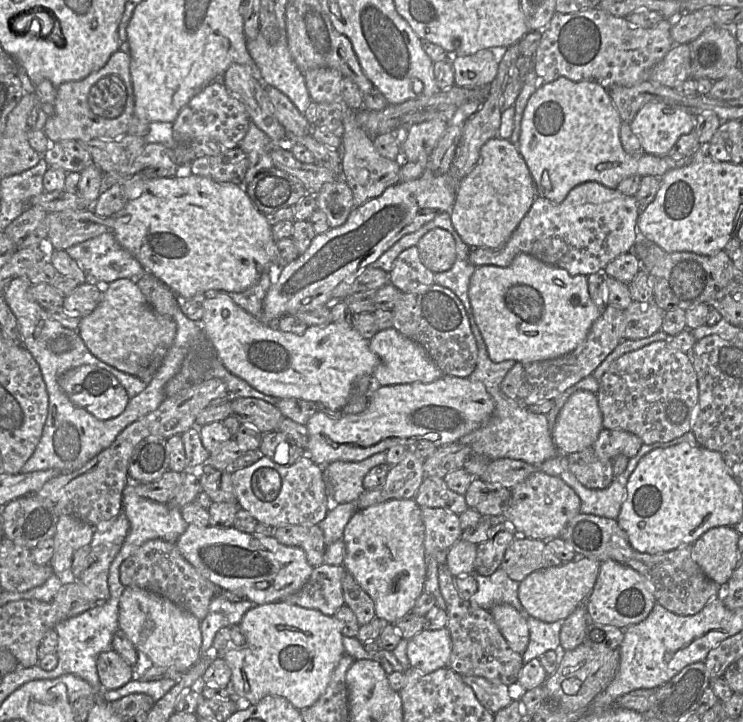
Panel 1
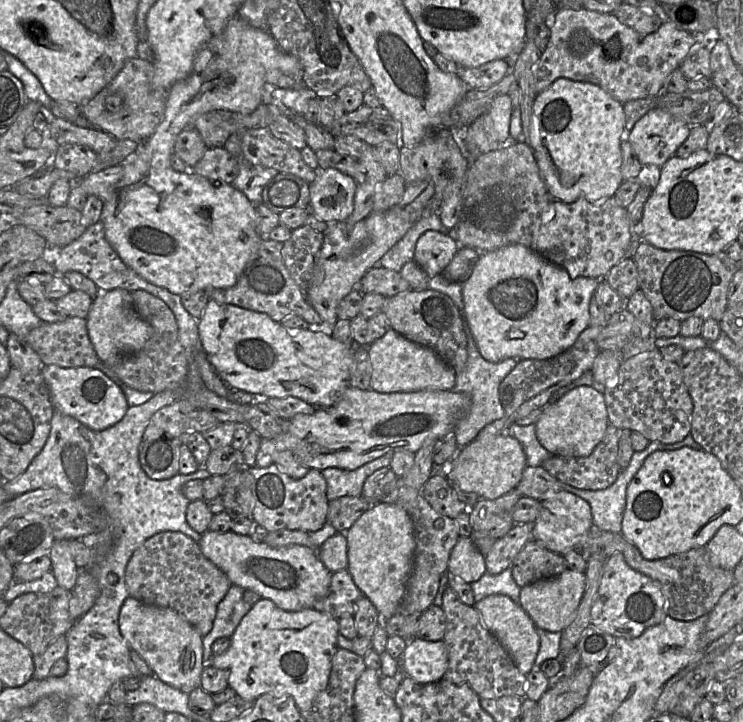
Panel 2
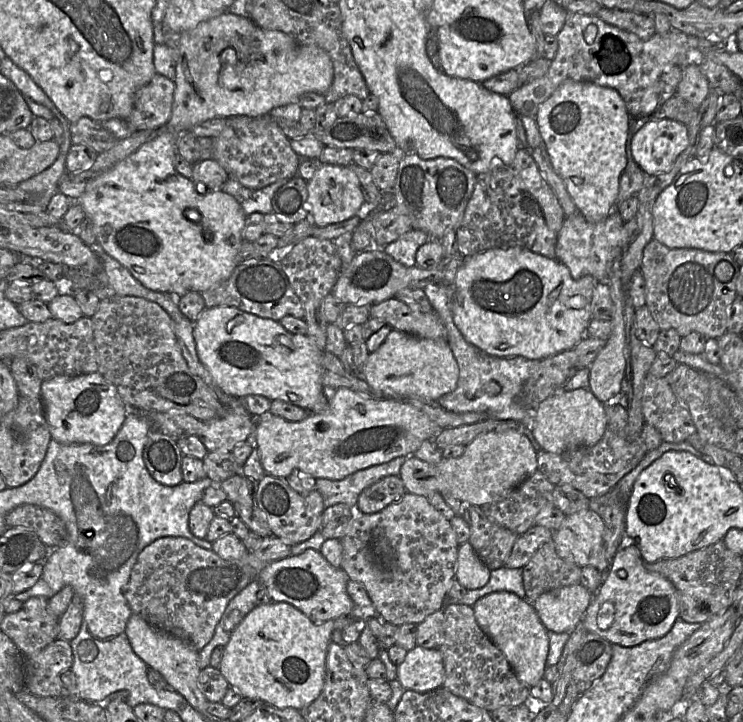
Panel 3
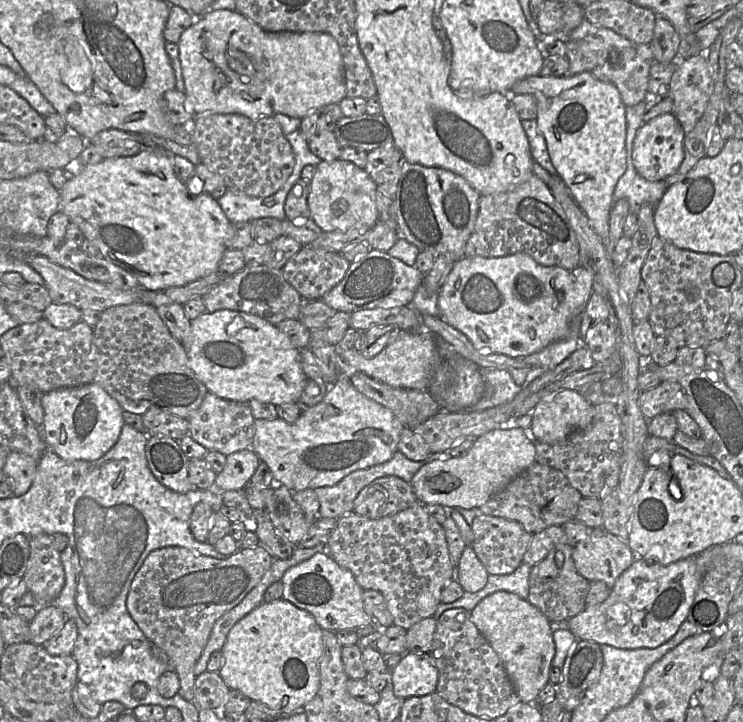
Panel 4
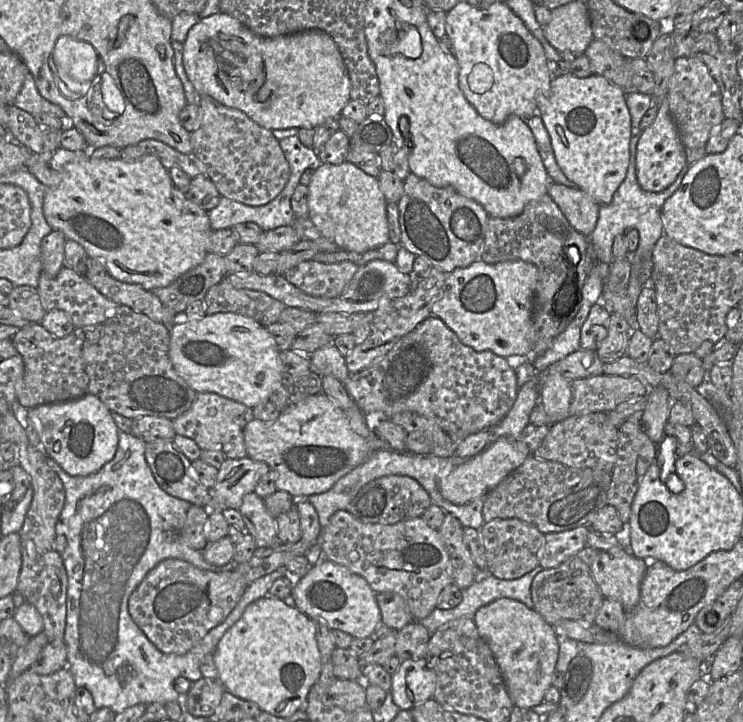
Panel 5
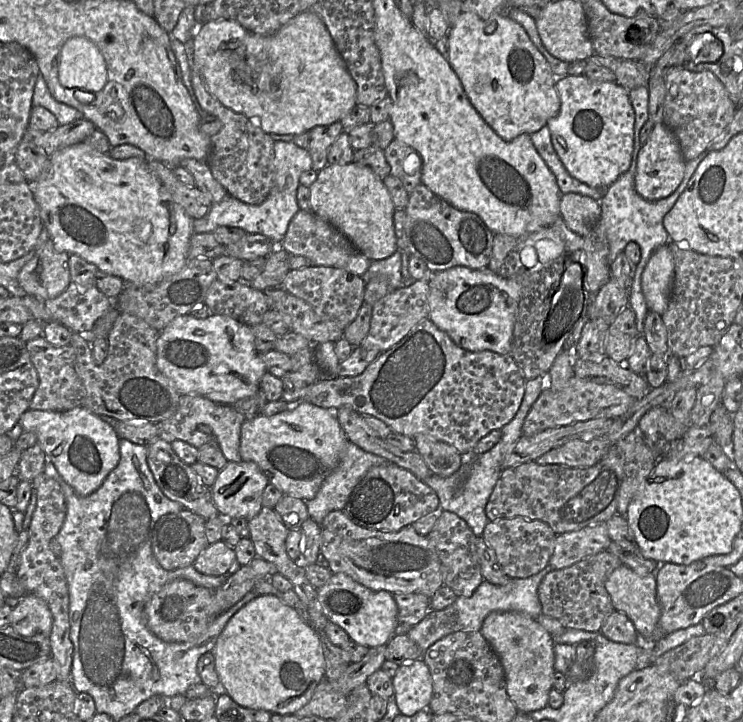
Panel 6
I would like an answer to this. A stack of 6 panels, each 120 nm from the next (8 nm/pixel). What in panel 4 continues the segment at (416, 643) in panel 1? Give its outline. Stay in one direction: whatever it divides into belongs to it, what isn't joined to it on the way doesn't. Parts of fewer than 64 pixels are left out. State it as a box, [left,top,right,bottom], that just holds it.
[392,653,439,697]

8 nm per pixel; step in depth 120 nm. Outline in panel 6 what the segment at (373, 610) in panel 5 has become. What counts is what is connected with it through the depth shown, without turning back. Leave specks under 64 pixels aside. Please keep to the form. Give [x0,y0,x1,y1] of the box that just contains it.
[317,572,398,649]

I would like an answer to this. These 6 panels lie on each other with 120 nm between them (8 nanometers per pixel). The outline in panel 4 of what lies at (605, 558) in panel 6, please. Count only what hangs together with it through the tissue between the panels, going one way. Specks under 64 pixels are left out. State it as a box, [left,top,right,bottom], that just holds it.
[528,543,590,629]

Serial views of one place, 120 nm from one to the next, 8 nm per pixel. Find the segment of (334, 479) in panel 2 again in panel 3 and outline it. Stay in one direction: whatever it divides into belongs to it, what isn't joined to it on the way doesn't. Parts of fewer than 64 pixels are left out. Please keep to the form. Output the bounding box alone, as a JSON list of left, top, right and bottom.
[315,456,406,508]

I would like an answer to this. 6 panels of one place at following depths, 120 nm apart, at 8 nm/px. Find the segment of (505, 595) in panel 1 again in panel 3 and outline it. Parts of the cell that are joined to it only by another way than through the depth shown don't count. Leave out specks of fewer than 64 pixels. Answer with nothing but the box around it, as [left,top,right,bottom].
[443,567,525,610]

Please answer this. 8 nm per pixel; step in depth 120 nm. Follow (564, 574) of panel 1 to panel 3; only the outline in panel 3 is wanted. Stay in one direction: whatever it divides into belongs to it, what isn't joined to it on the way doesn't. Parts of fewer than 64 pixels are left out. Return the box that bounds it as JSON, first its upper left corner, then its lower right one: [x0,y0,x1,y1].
[532,584,593,633]

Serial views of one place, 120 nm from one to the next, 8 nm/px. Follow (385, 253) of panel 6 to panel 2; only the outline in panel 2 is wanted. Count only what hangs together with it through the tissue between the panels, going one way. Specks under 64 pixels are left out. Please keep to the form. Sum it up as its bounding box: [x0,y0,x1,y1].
[309,170,356,224]

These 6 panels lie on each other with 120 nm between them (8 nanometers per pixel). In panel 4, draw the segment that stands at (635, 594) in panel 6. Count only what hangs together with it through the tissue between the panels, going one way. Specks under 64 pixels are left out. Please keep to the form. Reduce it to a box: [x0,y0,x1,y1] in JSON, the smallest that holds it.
[572,528,636,588]

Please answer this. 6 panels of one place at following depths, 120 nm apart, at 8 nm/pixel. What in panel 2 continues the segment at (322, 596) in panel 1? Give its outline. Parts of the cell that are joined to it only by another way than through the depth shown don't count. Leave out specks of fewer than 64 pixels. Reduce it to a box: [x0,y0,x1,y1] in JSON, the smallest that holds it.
[313,569,362,619]

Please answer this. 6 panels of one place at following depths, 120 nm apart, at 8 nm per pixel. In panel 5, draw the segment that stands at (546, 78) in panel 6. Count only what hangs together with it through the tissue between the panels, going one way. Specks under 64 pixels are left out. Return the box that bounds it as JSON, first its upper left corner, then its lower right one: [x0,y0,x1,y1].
[446,1,550,123]

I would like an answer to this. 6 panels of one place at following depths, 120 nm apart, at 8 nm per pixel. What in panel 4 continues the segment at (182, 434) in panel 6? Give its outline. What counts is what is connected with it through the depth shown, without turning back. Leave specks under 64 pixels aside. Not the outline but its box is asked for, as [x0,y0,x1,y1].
[188,392,254,456]

